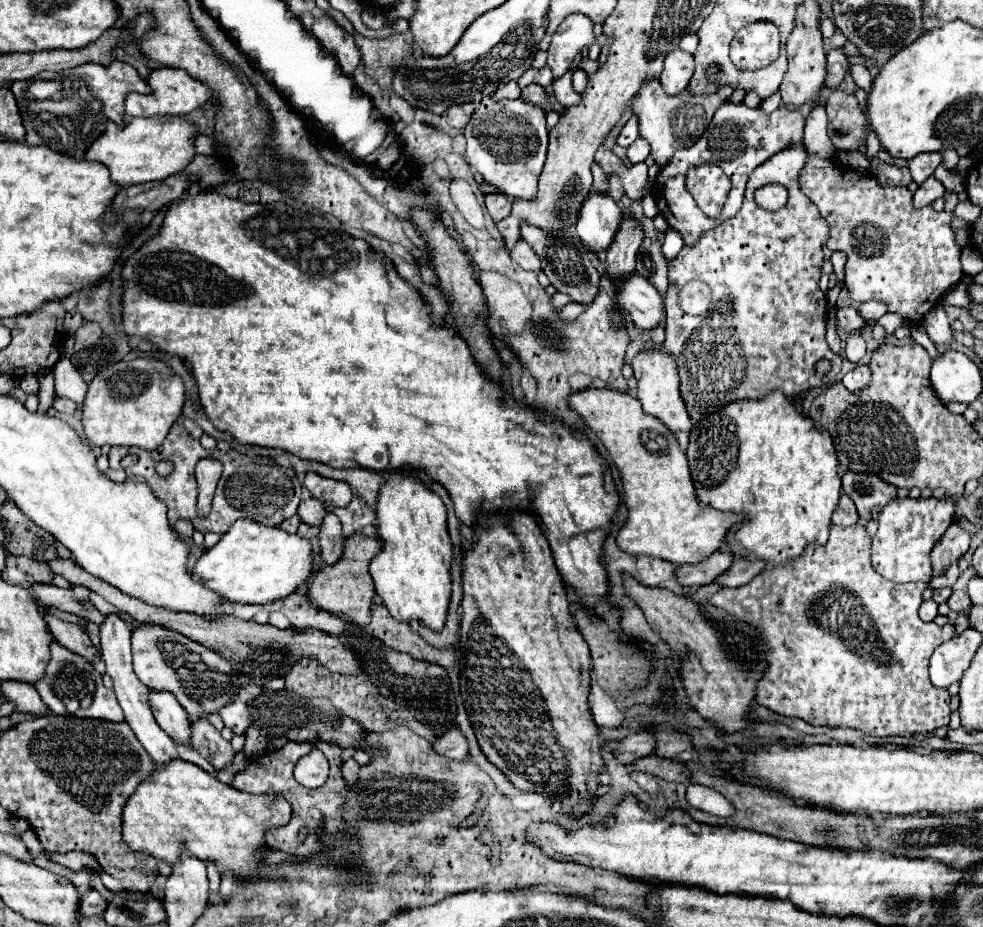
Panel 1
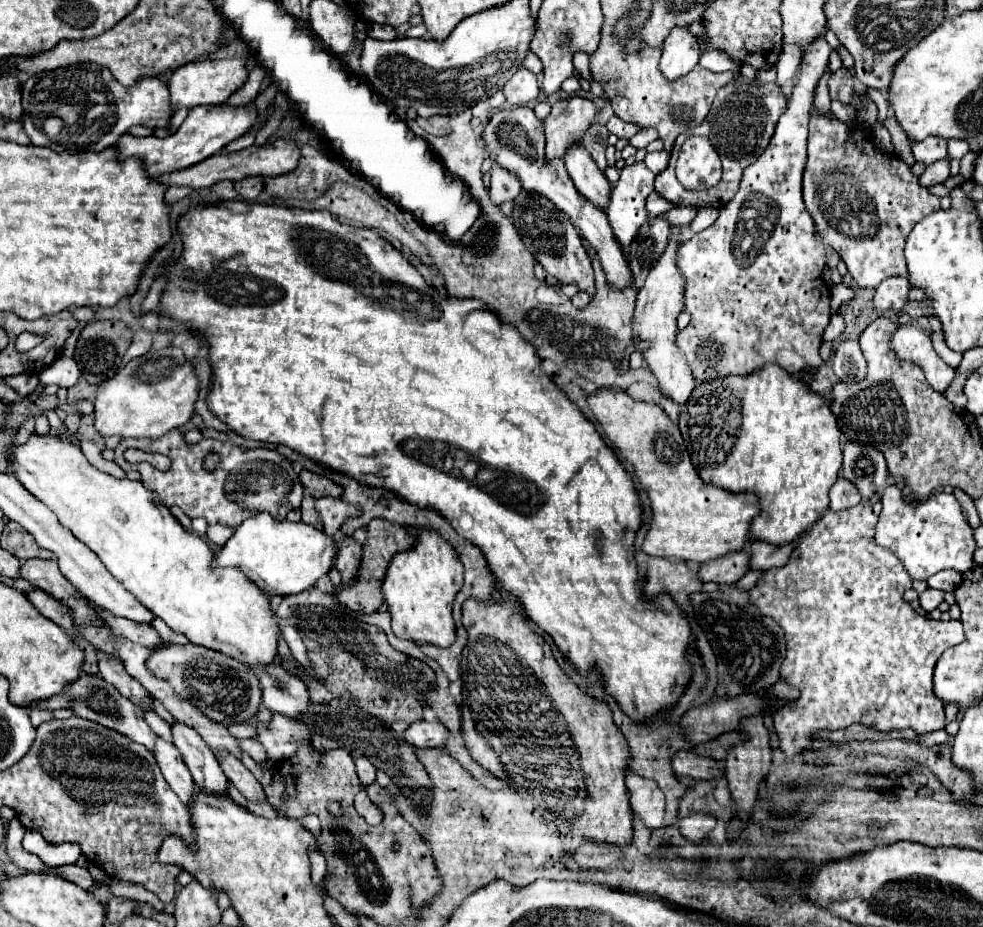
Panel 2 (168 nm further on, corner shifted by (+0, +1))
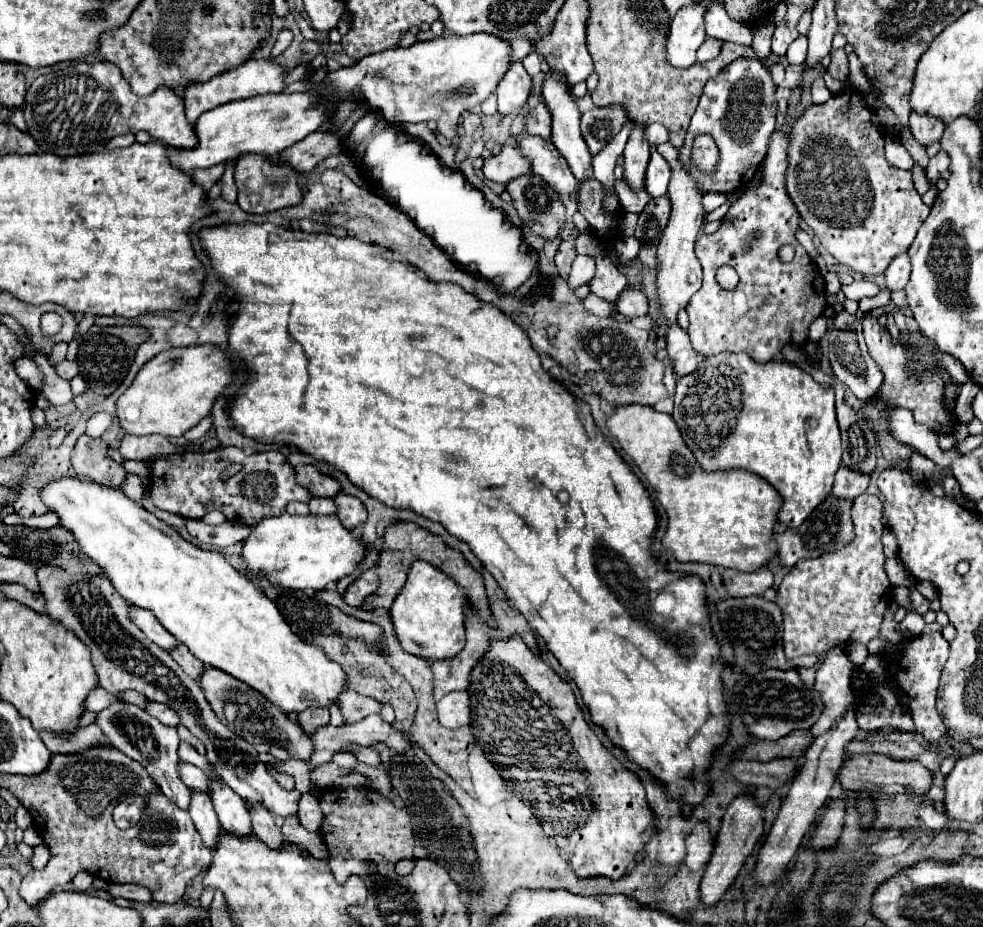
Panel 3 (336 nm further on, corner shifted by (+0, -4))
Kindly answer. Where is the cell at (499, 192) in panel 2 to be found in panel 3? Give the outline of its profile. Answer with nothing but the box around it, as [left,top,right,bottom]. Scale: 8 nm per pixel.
[483,138,531,186]

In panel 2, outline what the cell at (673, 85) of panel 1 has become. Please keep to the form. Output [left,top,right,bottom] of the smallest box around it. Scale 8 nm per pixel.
[661,27,699,79]

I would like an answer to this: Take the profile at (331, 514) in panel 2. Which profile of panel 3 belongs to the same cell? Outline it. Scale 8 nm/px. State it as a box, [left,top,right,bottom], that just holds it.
[333,494,367,530]

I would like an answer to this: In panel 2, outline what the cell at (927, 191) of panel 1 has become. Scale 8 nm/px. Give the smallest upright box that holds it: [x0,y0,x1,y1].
[919,157,949,187]

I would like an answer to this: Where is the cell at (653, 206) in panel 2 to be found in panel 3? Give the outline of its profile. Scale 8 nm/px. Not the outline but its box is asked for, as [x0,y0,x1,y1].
[615,180,653,214]

